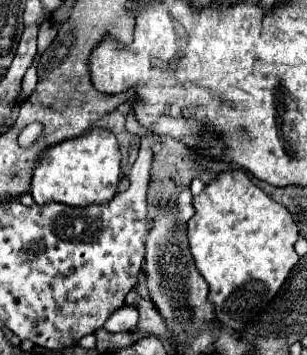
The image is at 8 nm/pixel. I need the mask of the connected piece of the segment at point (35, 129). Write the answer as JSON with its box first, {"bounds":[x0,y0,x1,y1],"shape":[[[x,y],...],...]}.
{"bounds":[18,123,42,147],"shape":[[[32,123],[32,125],[28,125],[28,127],[20,133],[18,141],[20,141],[22,147],[28,147],[28,145],[32,145],[32,141],[34,141],[40,133],[42,133],[42,125],[40,125],[40,123]]]}

